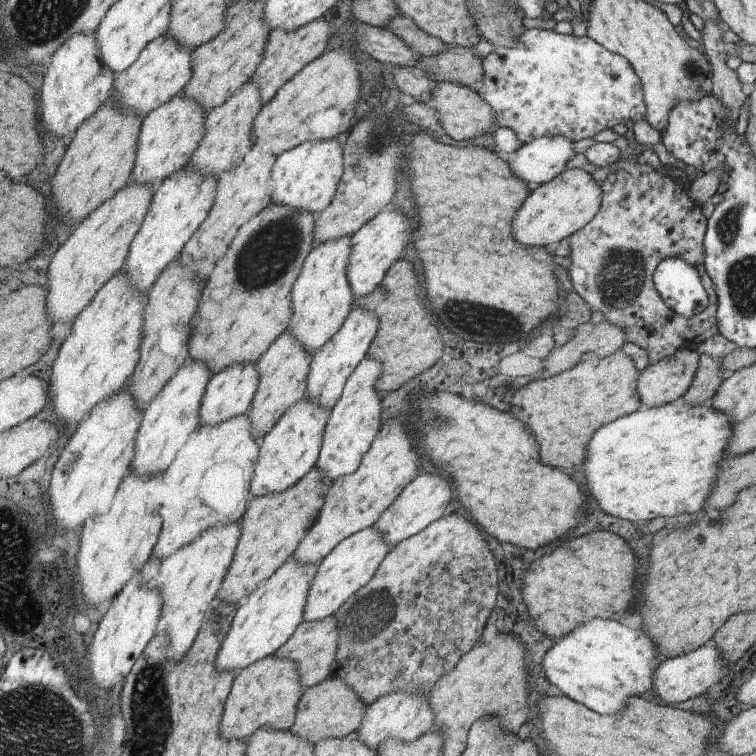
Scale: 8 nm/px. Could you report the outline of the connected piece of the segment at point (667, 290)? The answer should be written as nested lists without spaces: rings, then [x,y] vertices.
[[[683,258],[664,259],[657,266],[654,281],[663,300],[679,316],[693,318],[707,306],[699,272]]]

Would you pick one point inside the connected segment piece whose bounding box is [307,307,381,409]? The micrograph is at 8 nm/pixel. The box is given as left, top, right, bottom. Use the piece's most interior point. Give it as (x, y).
(332, 365)

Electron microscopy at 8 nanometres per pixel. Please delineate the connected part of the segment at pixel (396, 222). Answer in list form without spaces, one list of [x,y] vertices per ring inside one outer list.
[[[392,205],[380,212],[373,220],[370,220],[359,232],[353,235],[353,256],[349,262],[349,284],[355,292],[355,296],[367,296],[379,287],[387,272],[393,264],[404,256],[405,246],[414,238],[413,224],[409,215],[397,210]]]

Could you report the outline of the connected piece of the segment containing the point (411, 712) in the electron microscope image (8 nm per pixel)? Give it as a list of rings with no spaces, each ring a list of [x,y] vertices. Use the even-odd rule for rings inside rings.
[[[403,690],[387,694],[387,696],[379,698],[370,705],[365,720],[363,720],[363,726],[355,733],[361,742],[365,742],[373,750],[379,750],[382,744],[393,739],[413,742],[413,740],[417,740],[417,738],[421,738],[425,733],[431,731],[435,726],[435,712],[429,704],[429,699],[429,695],[417,696],[411,692],[403,692]]]

